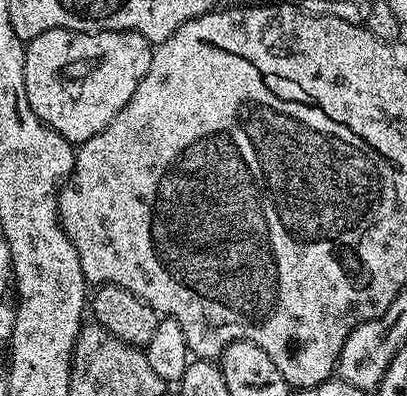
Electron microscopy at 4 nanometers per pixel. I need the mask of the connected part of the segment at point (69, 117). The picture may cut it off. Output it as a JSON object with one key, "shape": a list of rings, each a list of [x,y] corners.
{"shape":[[[55,28],[38,34],[38,38],[27,41],[24,49],[26,94],[34,114],[73,146],[86,143],[94,134],[106,130],[114,114],[130,102],[134,90],[138,90],[138,82],[142,82],[146,70],[150,70],[152,49],[147,38],[137,32],[75,32],[69,28]]]}

